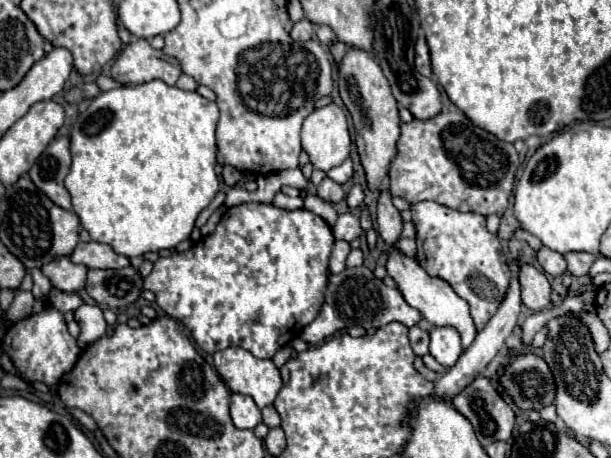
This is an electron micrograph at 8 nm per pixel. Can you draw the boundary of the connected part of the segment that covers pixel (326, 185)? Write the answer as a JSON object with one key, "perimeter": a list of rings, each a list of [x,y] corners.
{"perimeter":[[[326,176],[318,186],[318,196],[322,200],[326,200],[326,202],[340,202],[344,198],[344,190],[342,190],[342,186],[338,182],[334,182],[334,180],[330,180]]]}

